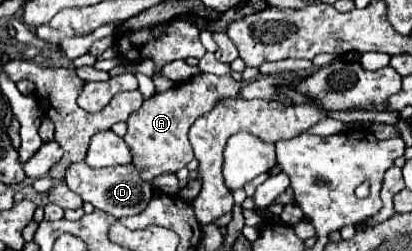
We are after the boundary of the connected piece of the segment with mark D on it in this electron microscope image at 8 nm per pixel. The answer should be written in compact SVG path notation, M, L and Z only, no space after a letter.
M78 162L66 170L66 184L72 192L82 196L84 202L90 202L94 208L104 210L116 218L140 214L154 196L152 184L140 178L134 164L124 164L114 168L90 168L86 162Z

